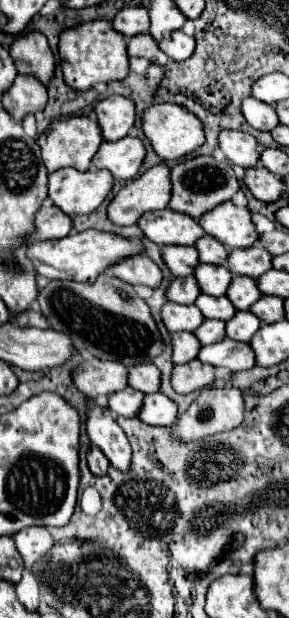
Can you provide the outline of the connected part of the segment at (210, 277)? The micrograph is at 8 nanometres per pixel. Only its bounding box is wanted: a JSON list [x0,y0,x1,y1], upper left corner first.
[193,264,233,296]

